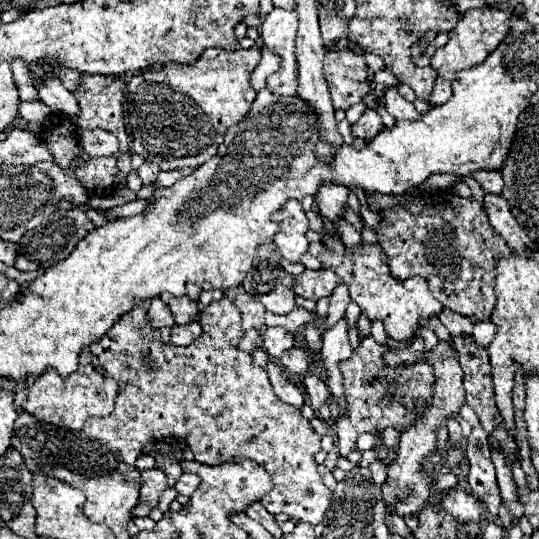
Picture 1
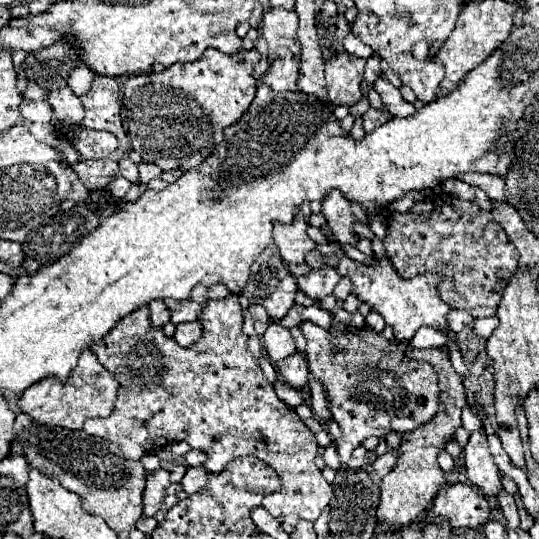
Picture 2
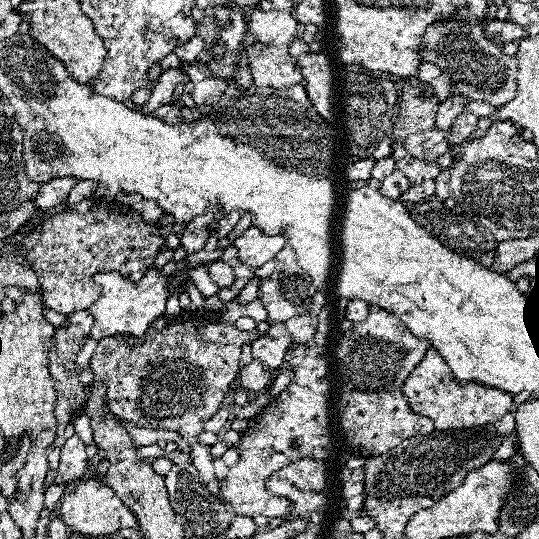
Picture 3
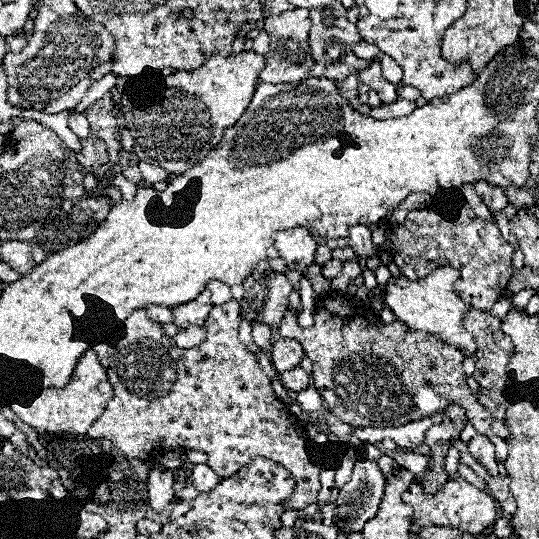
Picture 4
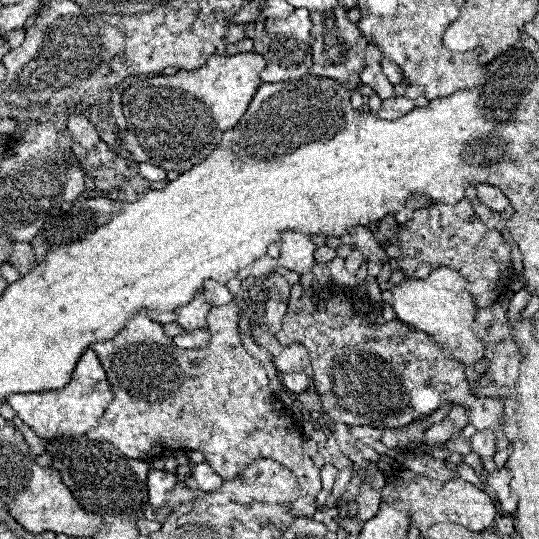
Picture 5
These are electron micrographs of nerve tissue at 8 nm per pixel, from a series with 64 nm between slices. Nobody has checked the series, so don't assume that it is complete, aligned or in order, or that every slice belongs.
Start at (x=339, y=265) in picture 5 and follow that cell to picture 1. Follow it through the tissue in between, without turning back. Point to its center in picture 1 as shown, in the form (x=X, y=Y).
(x=313, y=284)

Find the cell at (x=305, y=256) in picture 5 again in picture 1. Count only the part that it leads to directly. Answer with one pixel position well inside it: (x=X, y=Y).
(x=292, y=239)

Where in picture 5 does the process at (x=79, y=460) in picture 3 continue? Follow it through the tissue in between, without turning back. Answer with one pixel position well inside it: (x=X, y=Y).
(x=484, y=442)

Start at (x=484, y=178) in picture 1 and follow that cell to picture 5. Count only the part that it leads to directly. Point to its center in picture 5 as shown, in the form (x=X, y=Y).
(x=496, y=200)

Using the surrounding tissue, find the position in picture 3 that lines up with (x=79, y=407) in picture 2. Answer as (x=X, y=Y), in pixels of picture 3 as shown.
(x=442, y=405)

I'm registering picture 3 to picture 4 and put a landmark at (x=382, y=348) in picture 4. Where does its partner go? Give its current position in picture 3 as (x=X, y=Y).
(x=164, y=349)

